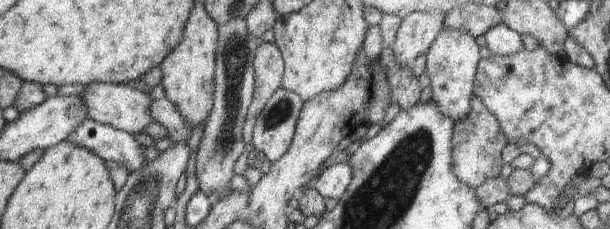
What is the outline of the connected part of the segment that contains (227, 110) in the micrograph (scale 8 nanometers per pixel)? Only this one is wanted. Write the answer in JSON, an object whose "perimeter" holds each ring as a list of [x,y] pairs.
{"perimeter":[[[233,19],[233,21],[225,23],[225,25],[218,25],[217,29],[218,40],[215,52],[214,104],[207,118],[203,136],[197,149],[197,155],[195,155],[196,177],[199,181],[200,190],[211,199],[213,199],[213,196],[209,196],[210,193],[213,193],[213,191],[218,193],[218,196],[212,200],[213,202],[226,196],[231,191],[231,189],[227,189],[227,187],[230,179],[235,175],[233,166],[241,153],[246,151],[247,146],[242,138],[242,127],[254,94],[254,59],[256,49],[260,44],[258,39],[247,29],[244,19]]]}

